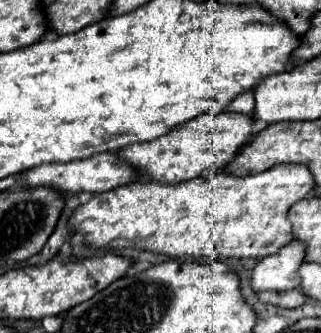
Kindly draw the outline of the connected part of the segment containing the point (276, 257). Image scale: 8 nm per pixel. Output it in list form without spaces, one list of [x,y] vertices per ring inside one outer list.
[[[292,240],[288,242],[288,246],[282,246],[276,254],[258,260],[250,278],[252,290],[294,290],[298,282],[298,268],[302,264],[300,258],[304,258],[304,248],[300,246],[300,242]]]

